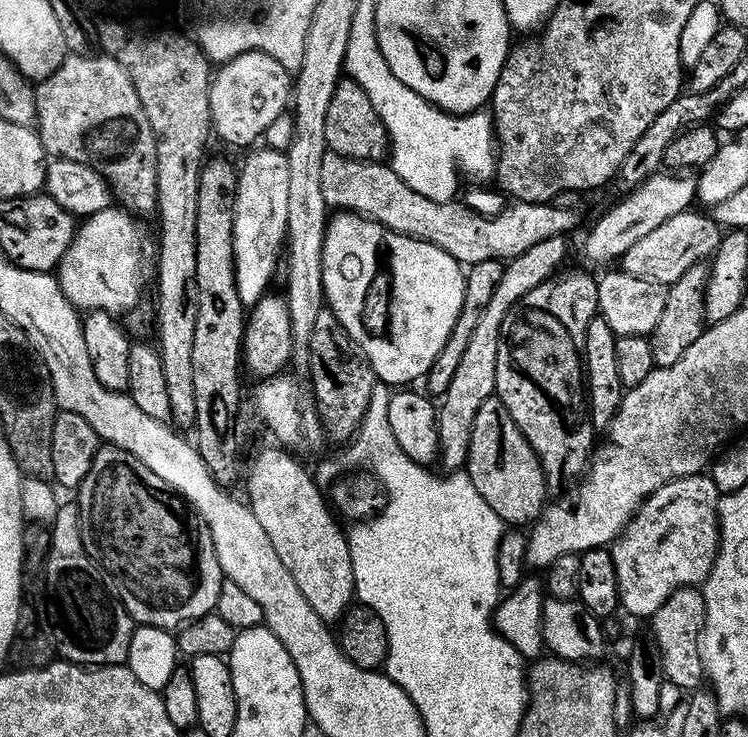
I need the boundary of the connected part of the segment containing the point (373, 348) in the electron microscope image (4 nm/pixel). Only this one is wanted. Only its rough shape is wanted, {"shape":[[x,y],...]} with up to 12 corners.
{"shape":[[340,210],[327,307],[377,381],[438,358],[466,272],[446,250]]}

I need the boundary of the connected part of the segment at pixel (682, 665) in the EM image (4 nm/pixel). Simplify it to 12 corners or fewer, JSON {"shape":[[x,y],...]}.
{"shape":[[679,588],[650,618],[664,675],[692,690],[704,593]]}

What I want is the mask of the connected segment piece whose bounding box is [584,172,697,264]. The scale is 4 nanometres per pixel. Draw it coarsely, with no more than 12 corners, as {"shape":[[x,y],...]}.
{"shape":[[659,172],[595,222],[592,264],[637,240],[693,205],[697,179]]}

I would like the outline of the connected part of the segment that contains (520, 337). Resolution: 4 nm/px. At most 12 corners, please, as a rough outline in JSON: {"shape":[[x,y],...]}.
{"shape":[[542,306],[498,350],[546,404],[586,408],[584,343]]}

